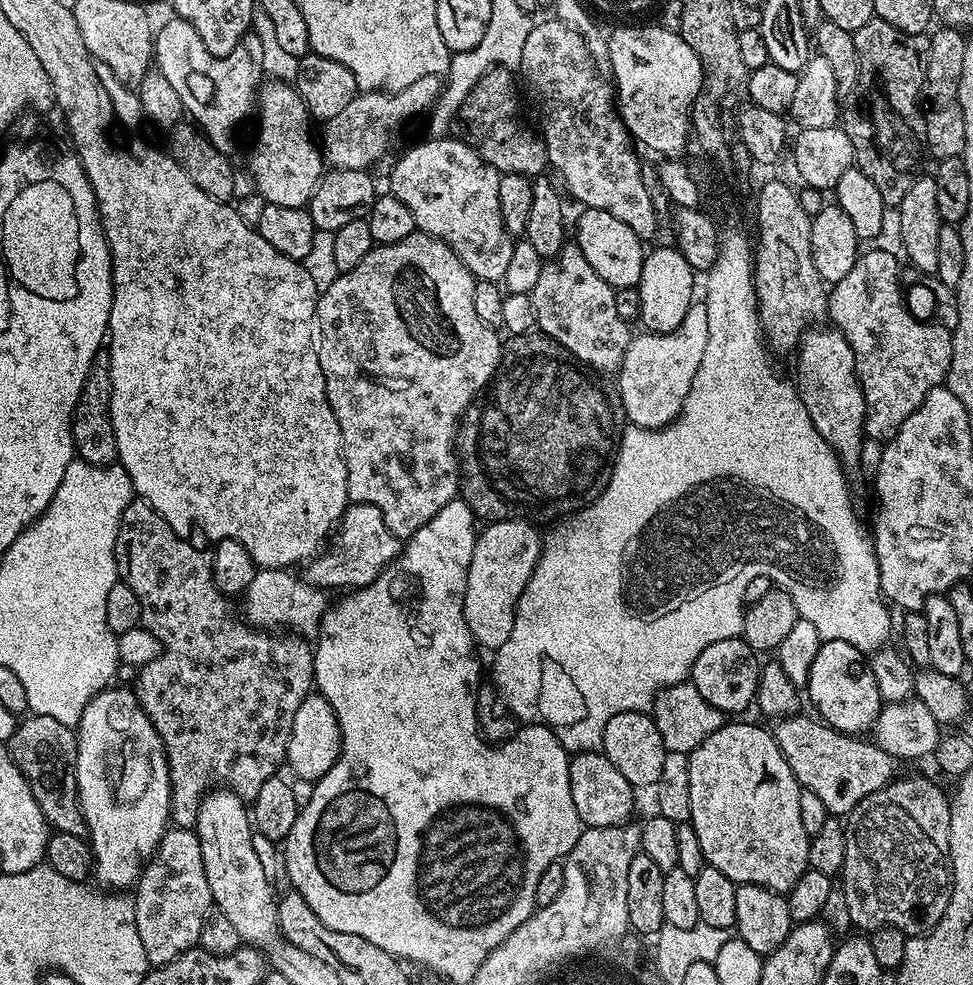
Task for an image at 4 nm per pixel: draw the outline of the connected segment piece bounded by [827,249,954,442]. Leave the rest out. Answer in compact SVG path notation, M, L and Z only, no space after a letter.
M882 250L861 251L856 257L850 274L837 284L831 285L828 293L827 319L844 336L856 356L856 371L861 388L864 390L864 434L869 441L887 442L902 430L902 422L922 406L922 398L930 390L941 387L947 378L951 366L954 336L937 322L920 321L913 318L905 304L905 293L900 288L901 261L893 254Z

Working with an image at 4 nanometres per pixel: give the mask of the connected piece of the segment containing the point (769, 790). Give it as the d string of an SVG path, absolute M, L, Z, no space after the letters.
M725 722L721 728L714 730L706 742L702 742L692 752L688 753L688 765L690 766L690 823L698 836L701 844L702 854L707 867L714 870L722 870L726 878L730 878L733 884L753 884L769 888L772 892L787 894L788 891L802 878L802 874L807 872L808 867L808 842L810 837L806 834L806 829L802 826L802 810L798 806L800 793L802 791L800 783L794 778L794 770L786 762L782 750L778 750L778 742L771 731L759 728L756 724L732 724Z

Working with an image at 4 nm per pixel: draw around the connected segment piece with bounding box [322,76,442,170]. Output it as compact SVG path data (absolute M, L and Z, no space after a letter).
M427 76L414 86L406 86L401 92L389 92L381 90L378 92L360 92L348 103L342 111L330 118L324 125L324 144L322 140L322 155L329 169L341 168L342 170L368 170L371 164L376 164L392 148L392 143L396 140L396 135L400 132L400 127L407 120L415 118L419 112L427 113L440 94L441 81L434 76Z

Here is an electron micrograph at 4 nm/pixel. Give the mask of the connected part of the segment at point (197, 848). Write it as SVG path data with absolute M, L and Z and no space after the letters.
M169 827L156 847L156 852L140 873L134 885L136 925L138 938L142 938L142 950L146 950L149 965L168 964L186 950L197 947L202 934L202 922L213 907L210 882L206 882L206 866L202 866L202 846L192 828Z

